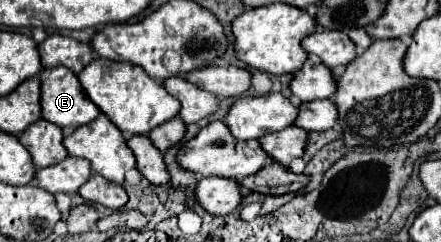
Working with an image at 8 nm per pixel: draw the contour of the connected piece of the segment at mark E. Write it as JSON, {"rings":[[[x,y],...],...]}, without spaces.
{"rings":[[[53,67],[53,69],[43,69],[39,75],[41,79],[41,107],[43,107],[43,119],[59,125],[61,129],[77,129],[81,125],[91,123],[97,119],[101,109],[85,95],[79,77],[69,71],[67,67]]]}

